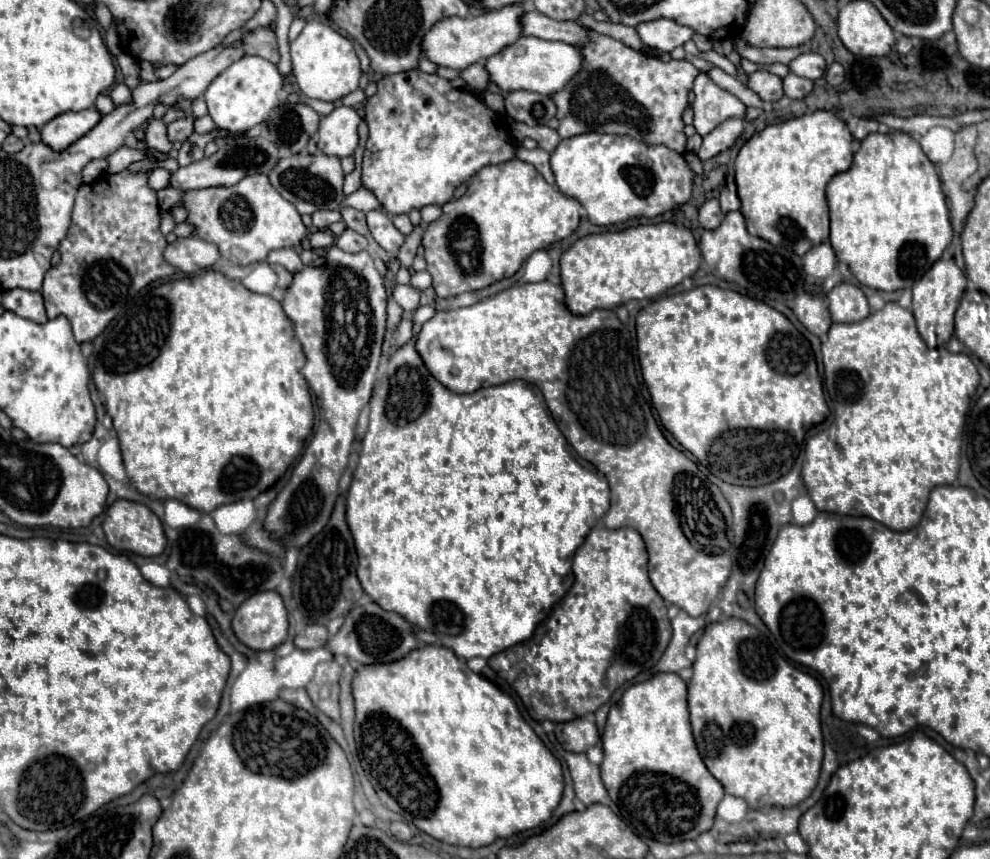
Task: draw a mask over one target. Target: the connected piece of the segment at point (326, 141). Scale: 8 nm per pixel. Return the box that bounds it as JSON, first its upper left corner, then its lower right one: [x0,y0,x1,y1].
[317,105,361,157]

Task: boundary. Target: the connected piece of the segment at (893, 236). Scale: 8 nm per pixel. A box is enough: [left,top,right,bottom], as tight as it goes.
[827,131,953,291]

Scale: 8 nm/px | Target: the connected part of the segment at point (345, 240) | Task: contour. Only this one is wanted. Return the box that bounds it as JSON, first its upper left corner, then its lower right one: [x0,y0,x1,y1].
[335,229,367,253]

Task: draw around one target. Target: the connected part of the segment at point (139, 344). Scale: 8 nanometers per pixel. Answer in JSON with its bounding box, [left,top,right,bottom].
[93,271,313,513]

